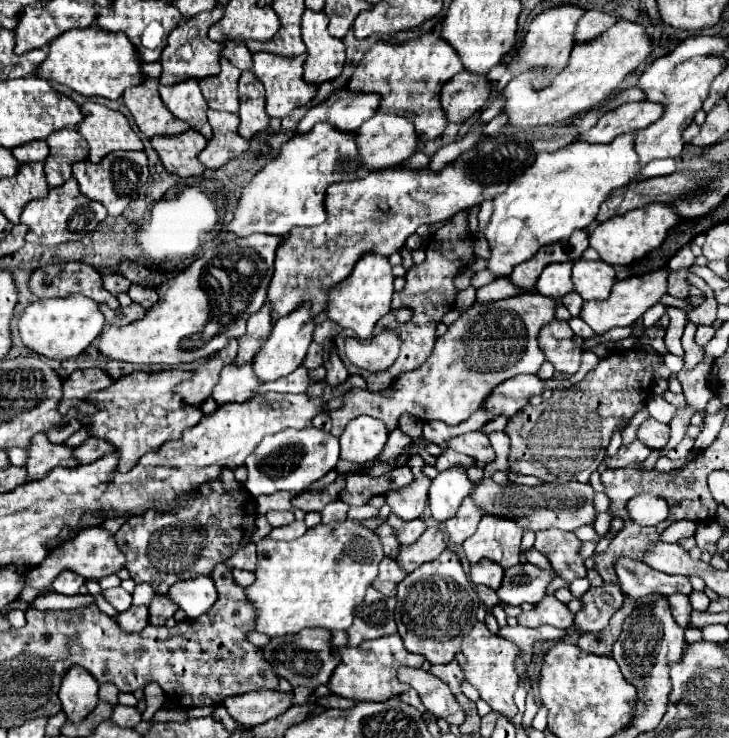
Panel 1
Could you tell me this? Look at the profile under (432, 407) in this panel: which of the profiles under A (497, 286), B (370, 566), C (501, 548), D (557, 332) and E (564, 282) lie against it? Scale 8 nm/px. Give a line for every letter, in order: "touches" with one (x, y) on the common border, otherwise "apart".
A: touches (507, 297)
B: apart
C: apart
D: touches (537, 340)
E: touches (547, 296)

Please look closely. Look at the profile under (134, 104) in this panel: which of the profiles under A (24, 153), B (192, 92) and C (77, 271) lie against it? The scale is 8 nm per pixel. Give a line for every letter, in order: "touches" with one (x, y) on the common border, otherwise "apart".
A: apart
B: touches (170, 110)
C: apart

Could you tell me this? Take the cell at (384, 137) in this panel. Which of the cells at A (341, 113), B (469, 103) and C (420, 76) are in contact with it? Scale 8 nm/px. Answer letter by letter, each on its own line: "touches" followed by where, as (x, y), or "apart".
A: touches (365, 121)
B: apart
C: touches (405, 118)

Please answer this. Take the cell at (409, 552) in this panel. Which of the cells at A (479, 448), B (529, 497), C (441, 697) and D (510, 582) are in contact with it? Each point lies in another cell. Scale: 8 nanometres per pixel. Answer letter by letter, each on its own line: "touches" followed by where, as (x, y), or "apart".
A: apart
B: apart
C: apart
D: apart

